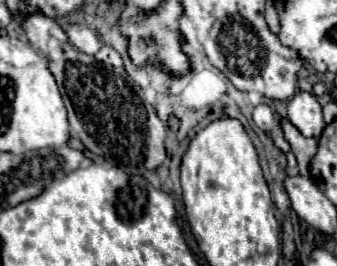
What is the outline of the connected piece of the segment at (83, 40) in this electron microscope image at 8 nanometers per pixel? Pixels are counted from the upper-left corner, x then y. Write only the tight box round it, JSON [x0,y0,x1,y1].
[68,25,102,55]

